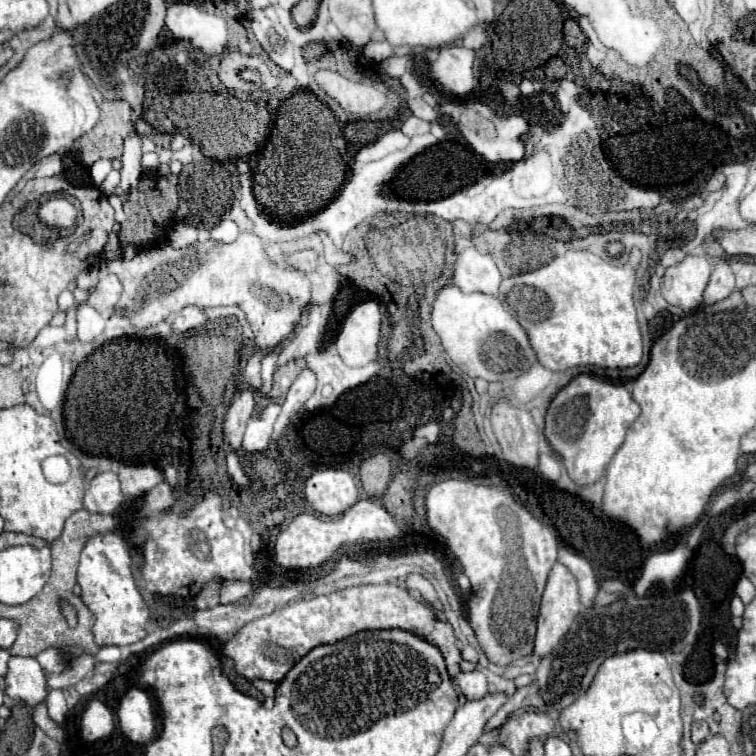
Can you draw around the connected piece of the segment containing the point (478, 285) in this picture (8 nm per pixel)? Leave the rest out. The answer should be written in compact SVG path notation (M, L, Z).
M465 248L457 254L453 284L463 292L483 292L497 296L501 272L489 254L483 254L477 248Z

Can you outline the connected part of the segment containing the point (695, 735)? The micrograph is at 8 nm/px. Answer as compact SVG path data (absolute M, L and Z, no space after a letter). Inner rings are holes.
M703 720L695 722L693 728L691 728L691 740L693 740L695 744L701 744L707 736L709 736L709 726L707 726Z

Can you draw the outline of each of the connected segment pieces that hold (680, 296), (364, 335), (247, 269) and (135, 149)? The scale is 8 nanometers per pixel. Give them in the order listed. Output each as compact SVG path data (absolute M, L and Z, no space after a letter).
M687 256L681 264L665 270L661 294L671 306L695 310L703 300L703 290L711 276L711 264L705 256Z
M369 300L353 308L335 344L341 360L347 366L365 366L377 360L379 338L381 338L379 304Z
M241 234L233 244L217 244L207 240L181 250L173 250L167 244L145 248L139 250L129 262L111 262L109 270L123 282L123 296L115 310L127 310L131 324L137 328L155 326L185 306L241 306L247 314L257 346L245 364L243 380L253 390L259 390L263 386L263 356L293 332L303 308L311 300L311 284L303 274L313 270L315 262L305 262L305 252L297 252L291 256L291 264L295 270L279 268L263 254L257 236Z
M131 136L125 142L125 152L121 156L123 168L121 168L121 188L125 190L125 198L137 188L139 176L141 176L141 142L137 136Z

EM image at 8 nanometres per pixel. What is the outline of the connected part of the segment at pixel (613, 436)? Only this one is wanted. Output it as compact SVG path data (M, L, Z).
M579 374L553 398L545 418L545 438L563 458L569 478L579 486L597 482L613 454L621 448L627 428L639 418L641 408L625 384L611 384L591 374Z

